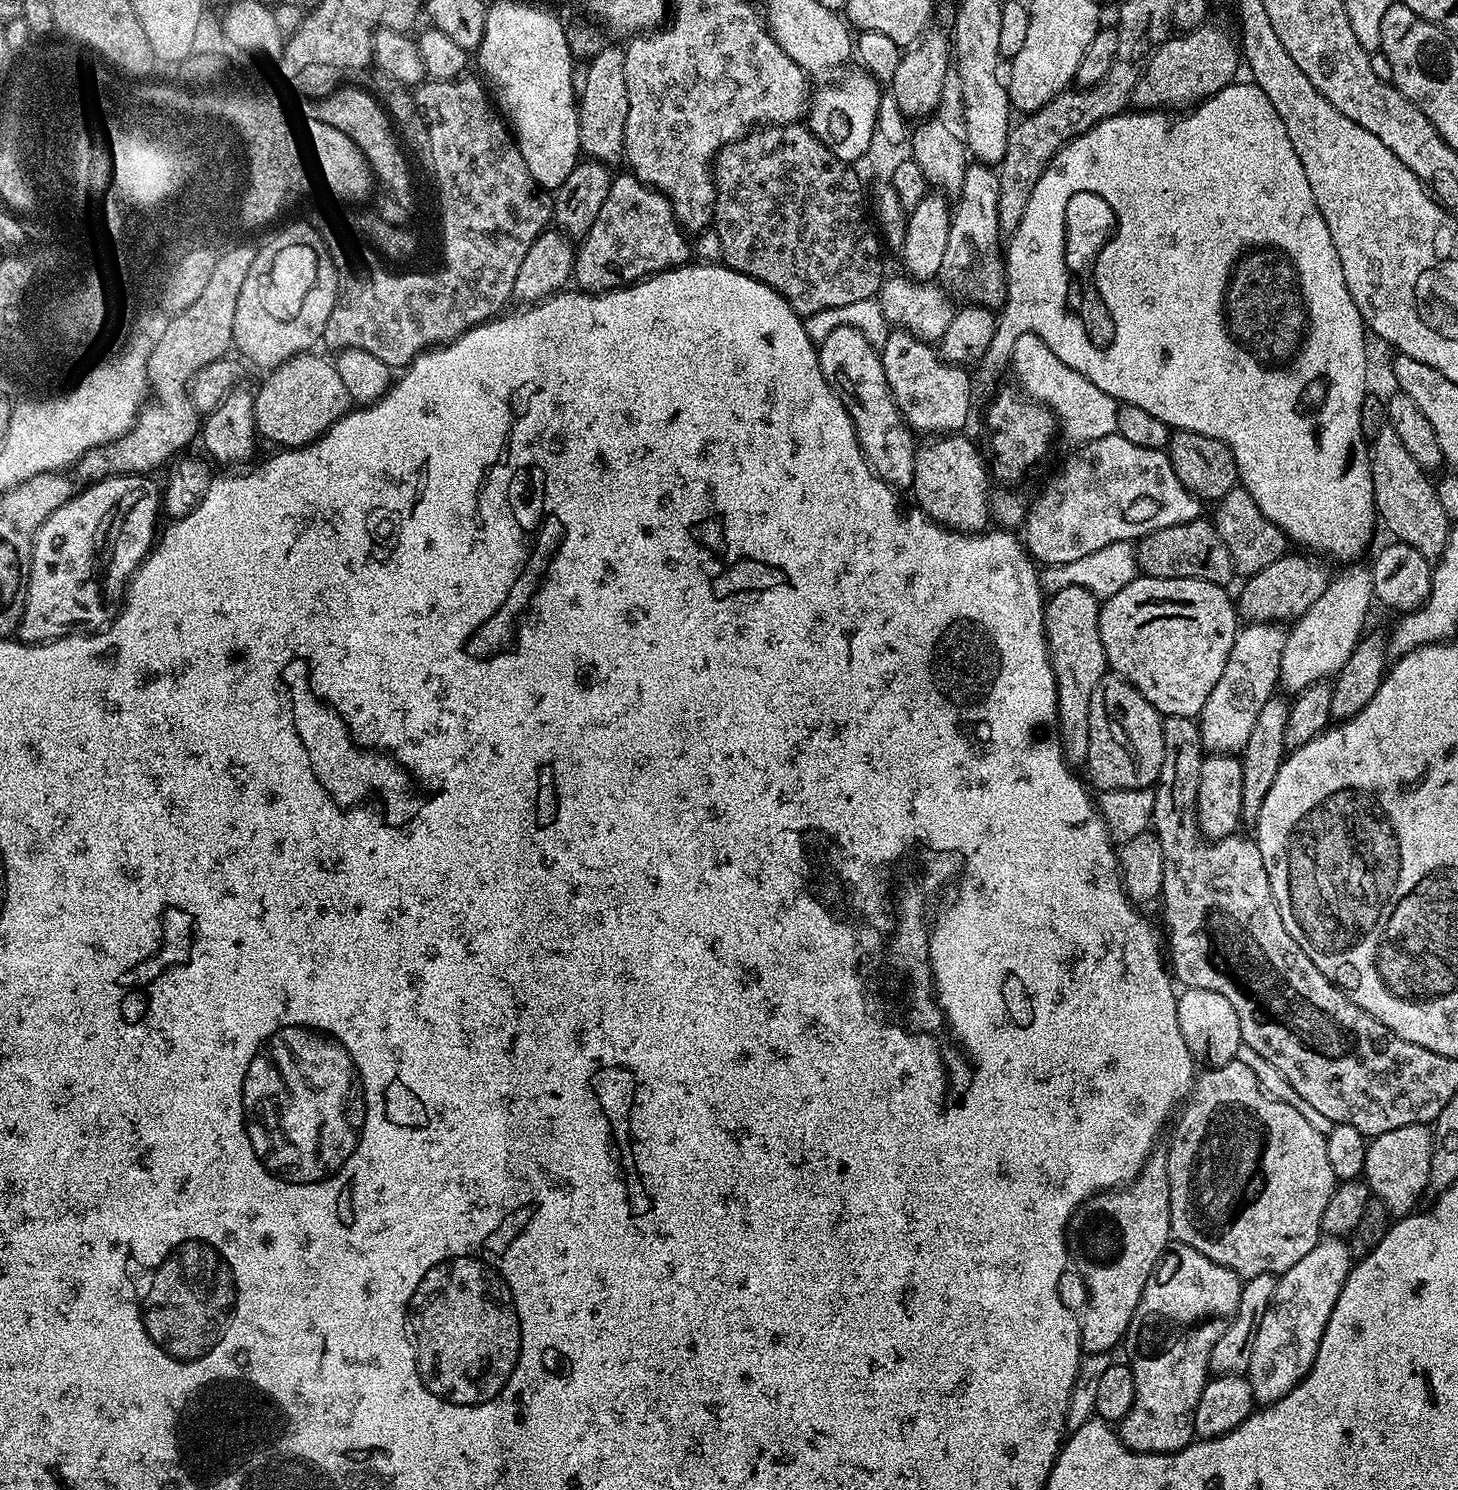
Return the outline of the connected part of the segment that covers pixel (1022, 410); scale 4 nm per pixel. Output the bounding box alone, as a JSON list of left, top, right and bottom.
[988,388,1058,480]

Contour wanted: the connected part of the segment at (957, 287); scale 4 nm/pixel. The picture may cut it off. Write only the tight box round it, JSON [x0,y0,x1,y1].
[939,162,1008,309]

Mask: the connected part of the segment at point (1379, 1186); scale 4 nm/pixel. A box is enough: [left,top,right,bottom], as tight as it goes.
[1363,1124,1432,1218]

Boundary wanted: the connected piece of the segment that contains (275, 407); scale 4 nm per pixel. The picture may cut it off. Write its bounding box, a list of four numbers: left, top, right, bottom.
[252,350,350,448]

